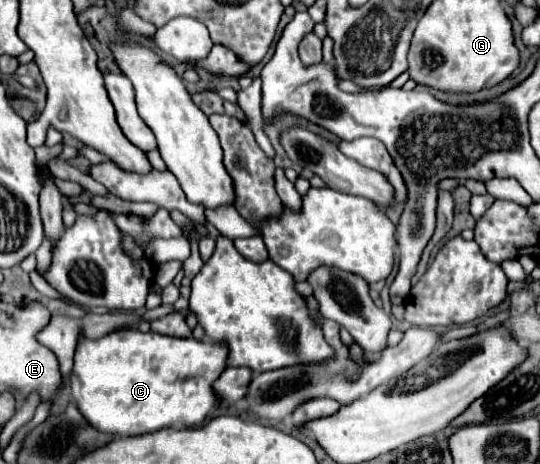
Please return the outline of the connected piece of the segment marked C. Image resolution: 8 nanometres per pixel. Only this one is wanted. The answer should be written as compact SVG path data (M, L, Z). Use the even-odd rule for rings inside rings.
M136 329L112 331L98 341L82 339L74 357L74 371L70 377L72 399L92 427L110 435L138 435L152 433L164 427L194 427L200 425L218 405L214 381L226 369L228 345L216 341L198 341L194 337L166 337L154 331L142 333Z

